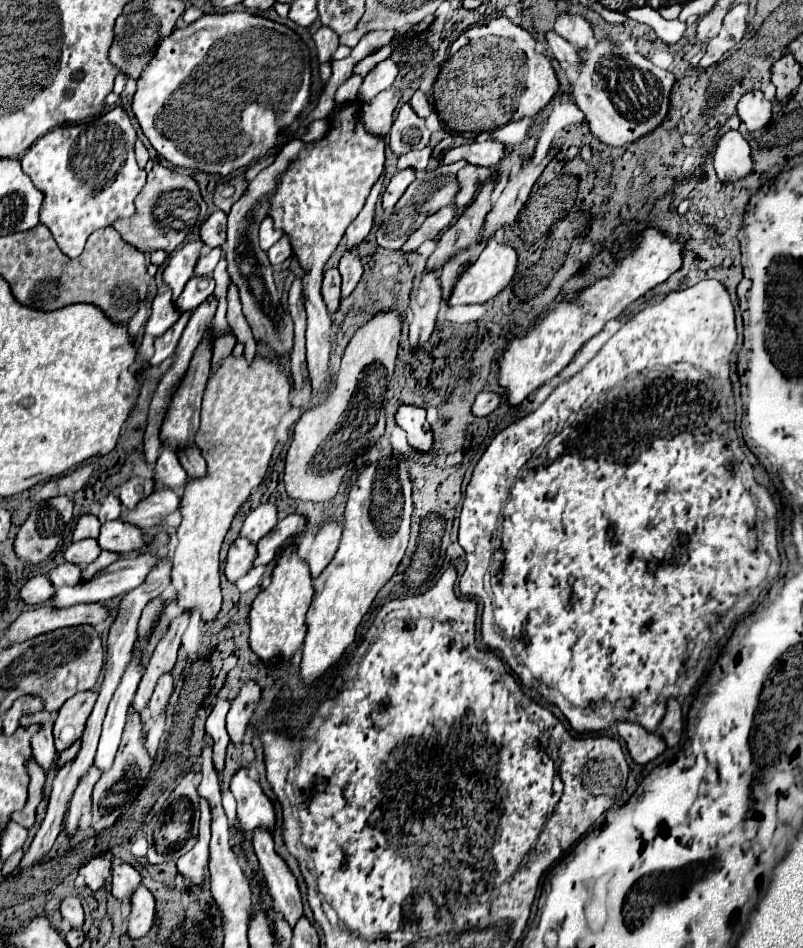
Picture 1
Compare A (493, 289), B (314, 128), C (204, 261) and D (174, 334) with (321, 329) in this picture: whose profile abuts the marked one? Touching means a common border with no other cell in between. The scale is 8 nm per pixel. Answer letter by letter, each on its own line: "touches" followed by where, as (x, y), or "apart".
A: apart
B: touches (323, 133)
C: apart
D: apart

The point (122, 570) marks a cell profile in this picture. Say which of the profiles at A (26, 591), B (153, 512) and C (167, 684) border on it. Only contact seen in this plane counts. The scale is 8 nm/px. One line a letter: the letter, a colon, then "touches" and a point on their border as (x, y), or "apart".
A: touches (50, 596)
B: apart
C: apart

